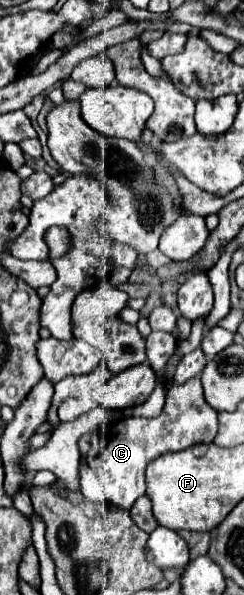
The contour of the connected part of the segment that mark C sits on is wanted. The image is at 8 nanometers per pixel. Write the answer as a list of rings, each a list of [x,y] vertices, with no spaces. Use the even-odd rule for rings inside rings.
[[[194,377],[182,385],[172,383],[166,395],[164,411],[154,419],[144,417],[128,417],[112,427],[108,427],[106,435],[100,439],[98,435],[98,449],[92,457],[88,457],[88,465],[96,471],[100,485],[104,485],[106,499],[120,507],[130,509],[134,501],[144,495],[144,469],[146,465],[168,453],[168,451],[182,451],[198,443],[210,443],[218,429],[218,413],[210,409],[202,395],[200,377]]]

